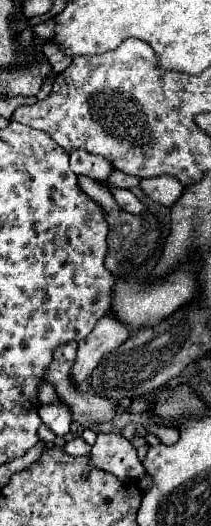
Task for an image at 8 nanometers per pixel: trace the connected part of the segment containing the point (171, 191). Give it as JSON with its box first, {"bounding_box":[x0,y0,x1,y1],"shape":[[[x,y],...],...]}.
{"bounding_box":[139,176,183,206],"shape":[[[173,176],[143,178],[139,182],[139,186],[151,200],[155,200],[157,204],[163,204],[163,206],[175,204],[177,198],[183,194],[181,182],[177,182],[177,178],[173,178]]]}

